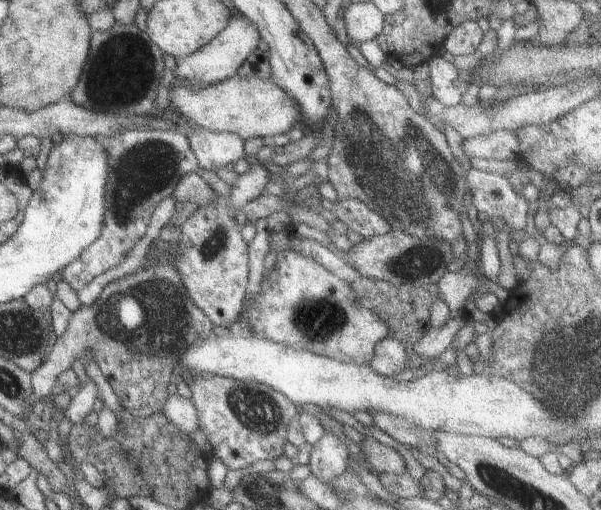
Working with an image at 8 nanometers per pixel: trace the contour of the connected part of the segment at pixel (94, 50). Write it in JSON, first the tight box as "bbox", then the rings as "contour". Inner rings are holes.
{"bbox":[68,22,164,115],"contour":[[[114,22],[106,31],[91,30],[89,48],[78,83],[68,101],[92,113],[146,115],[153,107],[164,65],[161,51],[135,24]]]}

